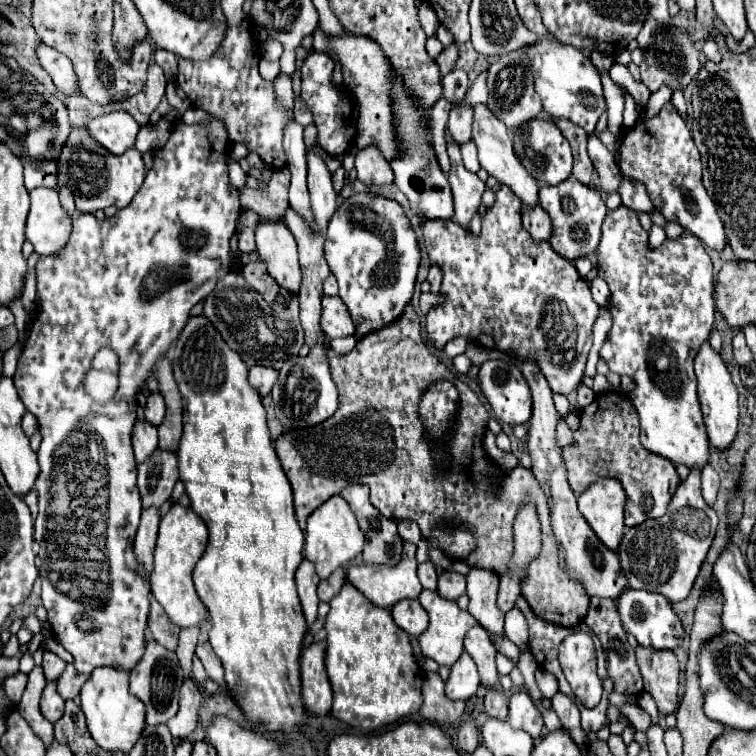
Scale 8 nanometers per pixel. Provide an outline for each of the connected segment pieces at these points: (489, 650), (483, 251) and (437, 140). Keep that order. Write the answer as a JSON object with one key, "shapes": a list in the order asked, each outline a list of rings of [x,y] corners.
{"shapes":[[[[474,627],[466,633],[464,639],[464,649],[470,653],[470,657],[476,661],[478,665],[478,673],[480,673],[480,683],[492,691],[496,689],[498,681],[500,681],[500,673],[496,669],[494,657],[496,657],[496,649],[490,641],[490,637],[486,635],[486,631],[482,627]]],[[[500,185],[494,205],[486,209],[480,235],[468,233],[454,221],[428,219],[422,223],[428,259],[442,271],[440,293],[444,297],[440,305],[426,313],[426,333],[436,349],[442,349],[456,337],[466,337],[484,349],[514,353],[520,361],[530,359],[540,367],[554,393],[570,395],[582,381],[592,345],[592,325],[600,307],[592,297],[588,281],[578,275],[576,267],[560,257],[548,243],[538,243],[526,233],[520,223],[520,205],[522,201],[516,193],[508,189],[508,185]]],[[[440,99],[436,101],[436,105],[432,107],[430,111],[430,125],[432,125],[432,139],[434,139],[434,149],[436,149],[436,155],[438,155],[438,163],[442,167],[444,173],[450,173],[451,162],[448,159],[448,153],[446,153],[446,139],[444,139],[444,129],[446,129],[446,123],[448,123],[448,113],[450,113],[450,107],[452,103],[446,101],[446,99]]]]}

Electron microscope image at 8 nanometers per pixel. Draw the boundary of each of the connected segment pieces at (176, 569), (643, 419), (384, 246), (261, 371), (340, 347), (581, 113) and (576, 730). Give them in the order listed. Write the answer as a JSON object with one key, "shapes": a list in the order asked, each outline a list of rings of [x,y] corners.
{"shapes":[[[[174,503],[160,521],[158,541],[156,541],[156,551],[154,551],[154,573],[150,577],[150,587],[152,587],[156,601],[168,613],[170,621],[178,625],[180,629],[196,627],[208,615],[208,609],[200,601],[192,583],[194,565],[202,557],[206,543],[208,543],[206,523],[190,507],[182,507],[180,503]]],[[[620,205],[618,209],[608,211],[602,225],[602,239],[598,245],[598,273],[612,291],[608,309],[614,317],[614,325],[600,351],[600,357],[608,363],[610,371],[628,375],[636,385],[630,393],[630,401],[640,415],[642,445],[674,463],[682,463],[686,467],[696,465],[702,469],[704,463],[708,463],[710,443],[696,397],[696,377],[692,363],[700,345],[708,341],[714,325],[714,277],[712,261],[706,249],[700,245],[698,237],[692,237],[692,233],[684,233],[676,241],[666,239],[658,249],[650,249],[648,233],[642,229],[638,215]]],[[[356,193],[342,201],[328,223],[324,253],[330,271],[338,279],[340,299],[352,315],[358,337],[390,325],[412,299],[420,247],[398,201],[386,199],[386,215],[380,197]]],[[[254,365],[254,367],[250,367],[248,381],[260,393],[260,397],[266,397],[266,395],[270,395],[272,385],[278,381],[278,371],[262,367],[262,365]]],[[[348,335],[348,337],[344,337],[344,339],[334,339],[334,341],[330,341],[330,347],[332,347],[336,353],[348,353],[348,351],[356,345],[356,341],[358,341],[356,335]]],[[[544,37],[536,43],[524,45],[522,53],[530,61],[530,71],[534,75],[534,89],[542,99],[542,109],[554,119],[568,119],[594,133],[598,117],[604,113],[606,103],[602,95],[600,75],[594,69],[592,61],[576,47],[564,45],[554,37]]],[[[556,693],[550,701],[552,701],[552,709],[560,717],[560,723],[572,733],[574,741],[580,747],[586,747],[586,743],[588,743],[587,733],[580,727],[580,713],[578,713],[578,707],[574,705],[574,701],[570,697],[566,697],[564,693]]]]}

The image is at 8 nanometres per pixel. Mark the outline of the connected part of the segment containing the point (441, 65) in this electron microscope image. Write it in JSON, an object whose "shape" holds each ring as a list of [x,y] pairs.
{"shape":[[[450,45],[450,47],[444,47],[444,49],[442,49],[442,53],[440,53],[438,59],[436,59],[438,69],[440,69],[440,77],[448,75],[448,71],[454,69],[456,59],[458,59],[458,49],[456,49],[456,45]]]}

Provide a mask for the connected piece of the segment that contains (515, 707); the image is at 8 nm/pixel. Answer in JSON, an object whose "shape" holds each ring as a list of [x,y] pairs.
{"shape":[[[520,689],[520,691],[510,695],[510,717],[508,717],[508,723],[514,729],[530,733],[534,739],[542,737],[542,733],[544,733],[542,713],[536,707],[536,703],[532,701],[532,697],[528,695],[528,691]]]}

